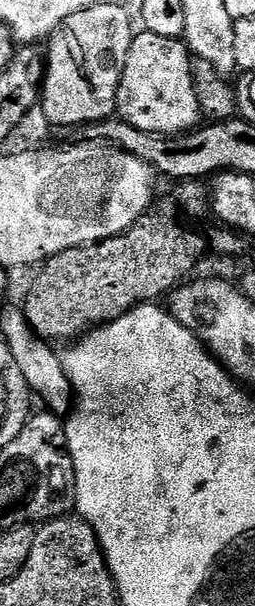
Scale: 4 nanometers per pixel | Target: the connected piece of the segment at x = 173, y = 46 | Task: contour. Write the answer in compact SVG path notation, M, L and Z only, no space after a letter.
M138 31L131 42L117 95L120 119L141 131L159 136L179 136L202 123L201 111L203 105L194 84L194 61L185 40Z

